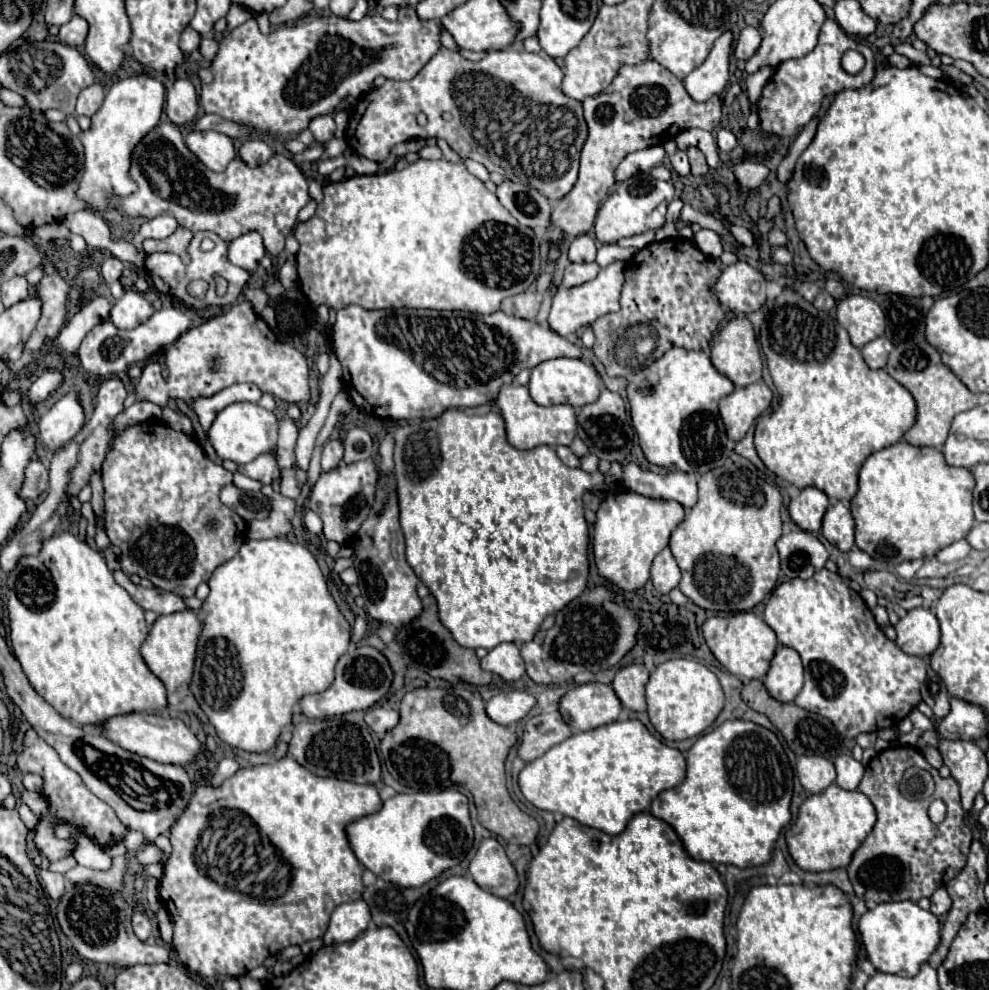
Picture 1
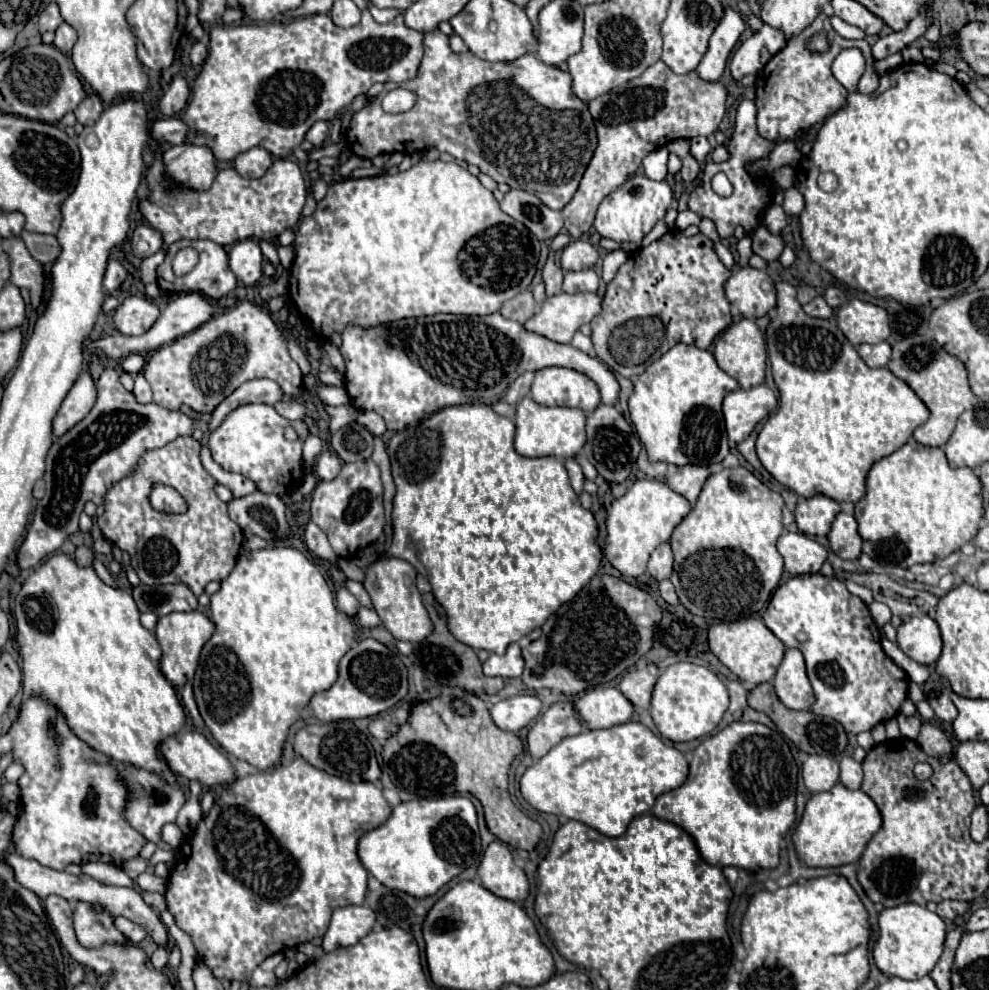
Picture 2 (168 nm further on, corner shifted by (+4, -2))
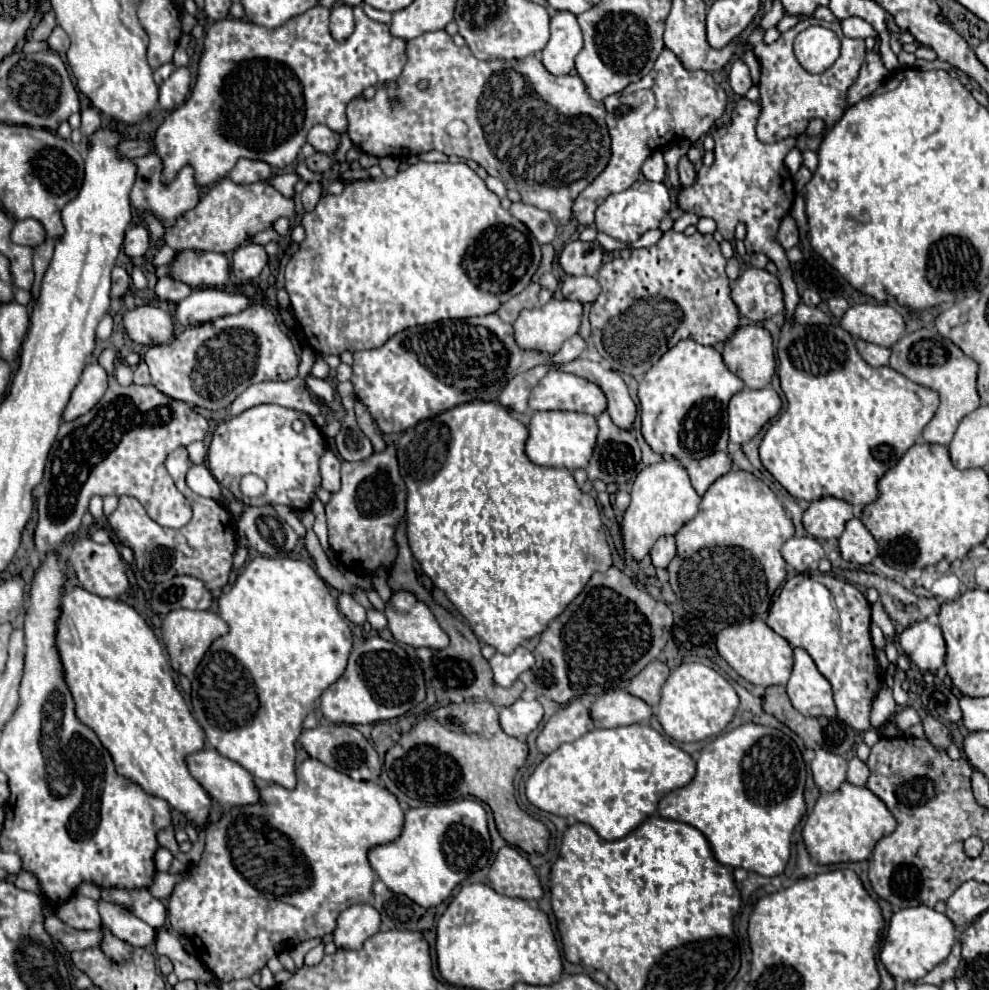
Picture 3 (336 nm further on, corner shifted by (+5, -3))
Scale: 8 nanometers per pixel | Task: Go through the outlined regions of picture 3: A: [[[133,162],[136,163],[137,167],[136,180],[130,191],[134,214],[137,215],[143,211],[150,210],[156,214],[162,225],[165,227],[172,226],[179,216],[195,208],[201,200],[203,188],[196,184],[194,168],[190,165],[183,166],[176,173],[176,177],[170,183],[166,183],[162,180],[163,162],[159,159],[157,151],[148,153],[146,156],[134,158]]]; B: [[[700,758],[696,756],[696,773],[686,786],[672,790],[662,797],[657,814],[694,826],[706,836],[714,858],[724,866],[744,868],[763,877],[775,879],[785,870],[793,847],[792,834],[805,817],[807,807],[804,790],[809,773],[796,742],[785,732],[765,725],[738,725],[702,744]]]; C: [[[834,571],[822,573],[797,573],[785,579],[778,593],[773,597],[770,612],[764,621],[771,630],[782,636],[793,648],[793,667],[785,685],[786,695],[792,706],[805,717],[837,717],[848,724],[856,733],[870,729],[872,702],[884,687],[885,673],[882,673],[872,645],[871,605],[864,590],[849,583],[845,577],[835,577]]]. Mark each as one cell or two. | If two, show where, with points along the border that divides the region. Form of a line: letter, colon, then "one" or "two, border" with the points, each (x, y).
A: one
B: one
C: two, border (793, 648), (801, 647), (828, 682), (835, 716)

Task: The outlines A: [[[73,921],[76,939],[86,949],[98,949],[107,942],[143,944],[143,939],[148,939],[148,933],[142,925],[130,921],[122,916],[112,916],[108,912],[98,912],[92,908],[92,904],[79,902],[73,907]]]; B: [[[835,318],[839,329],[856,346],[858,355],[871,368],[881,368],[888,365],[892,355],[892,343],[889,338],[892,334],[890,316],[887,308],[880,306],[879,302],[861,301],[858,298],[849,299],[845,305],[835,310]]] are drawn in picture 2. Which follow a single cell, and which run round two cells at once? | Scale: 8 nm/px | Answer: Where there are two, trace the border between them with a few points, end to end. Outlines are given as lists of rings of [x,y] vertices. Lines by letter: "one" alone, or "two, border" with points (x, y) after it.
A: two, border (113, 916), (112, 924), (128, 942)
B: two, border (888, 340), (885, 339), (876, 343), (865, 342), (857, 347)

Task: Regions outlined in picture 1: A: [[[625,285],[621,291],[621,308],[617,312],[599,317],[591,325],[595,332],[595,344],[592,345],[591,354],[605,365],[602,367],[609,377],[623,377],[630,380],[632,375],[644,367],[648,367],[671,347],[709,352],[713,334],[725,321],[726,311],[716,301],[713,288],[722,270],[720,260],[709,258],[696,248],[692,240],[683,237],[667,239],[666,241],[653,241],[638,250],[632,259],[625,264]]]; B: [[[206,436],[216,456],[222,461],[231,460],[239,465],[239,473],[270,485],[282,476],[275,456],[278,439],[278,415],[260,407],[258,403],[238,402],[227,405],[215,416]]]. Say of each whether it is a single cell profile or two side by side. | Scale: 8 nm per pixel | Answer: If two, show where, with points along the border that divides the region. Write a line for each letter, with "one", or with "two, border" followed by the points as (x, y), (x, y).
A: one
B: two, border (274, 452), (268, 450), (259, 454), (253, 460), (239, 465)

